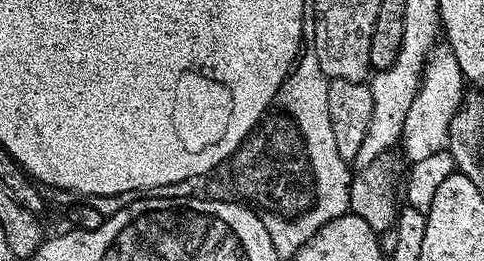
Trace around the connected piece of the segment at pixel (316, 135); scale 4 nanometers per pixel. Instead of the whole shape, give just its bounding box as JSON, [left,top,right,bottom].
[267,48,353,244]

